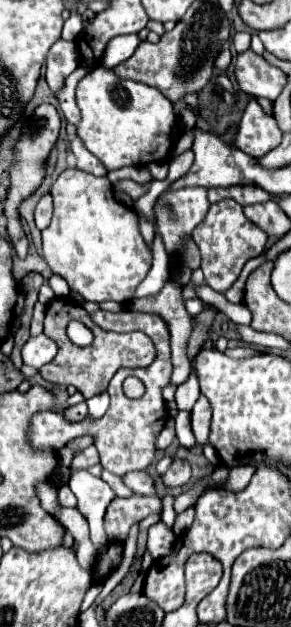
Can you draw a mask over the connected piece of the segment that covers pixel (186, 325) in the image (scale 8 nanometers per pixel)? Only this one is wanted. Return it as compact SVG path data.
M168 282L160 294L152 298L132 300L132 310L160 314L168 328L172 340L172 384L182 384L190 374L190 360L188 359L188 339L192 331L192 316L186 312L184 302L180 298L182 286L176 282Z

